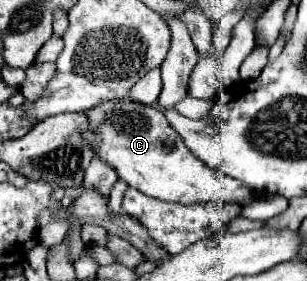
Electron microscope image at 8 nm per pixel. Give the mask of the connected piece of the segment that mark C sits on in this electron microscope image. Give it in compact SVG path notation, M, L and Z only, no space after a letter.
M113 99L93 109L85 111L89 119L89 129L81 137L91 145L97 159L115 169L117 177L129 187L163 201L177 203L249 203L255 197L249 197L249 189L221 171L211 169L183 145L179 133L169 125L163 111L141 105L131 99Z

